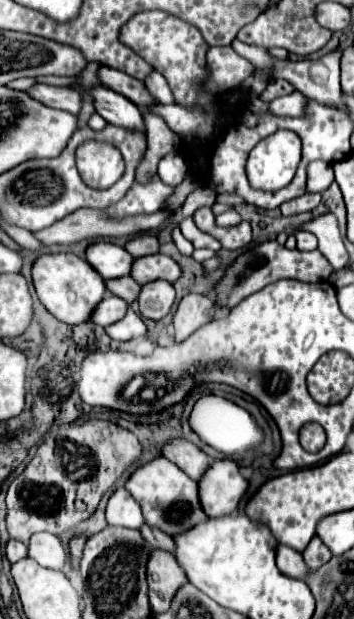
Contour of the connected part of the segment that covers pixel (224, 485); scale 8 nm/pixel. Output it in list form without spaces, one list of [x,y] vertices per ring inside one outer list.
[[[225,459],[209,467],[209,473],[199,481],[199,489],[205,513],[209,513],[209,517],[227,517],[237,513],[249,483],[239,473],[237,463]]]

